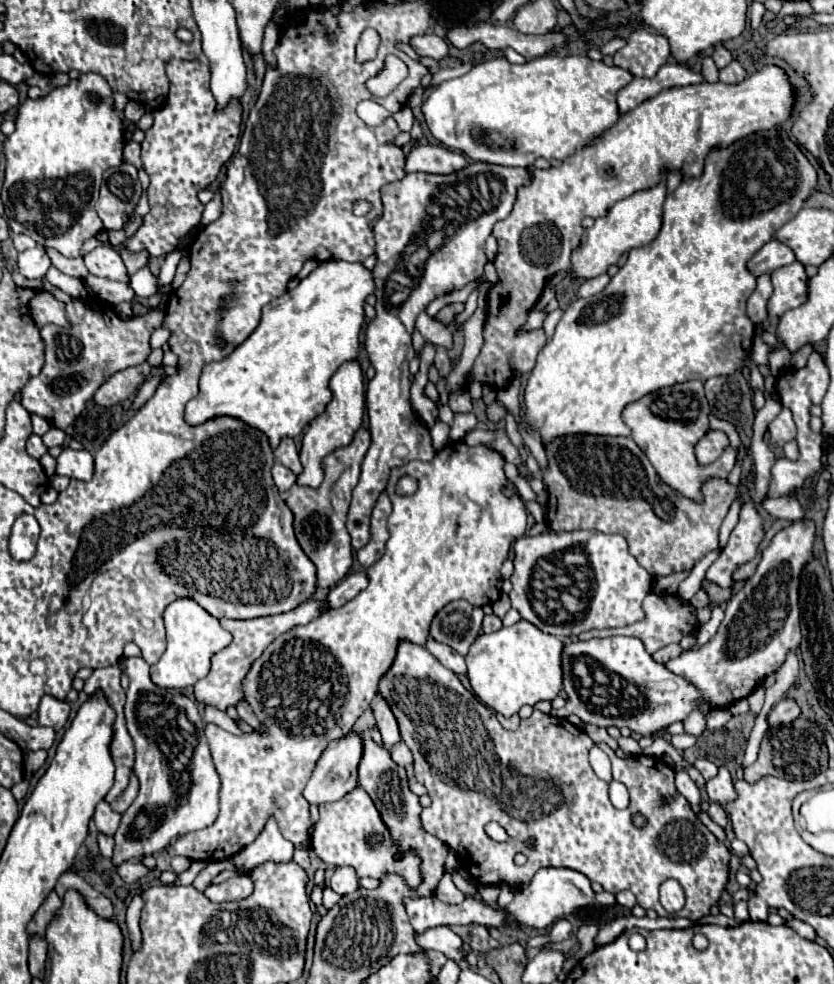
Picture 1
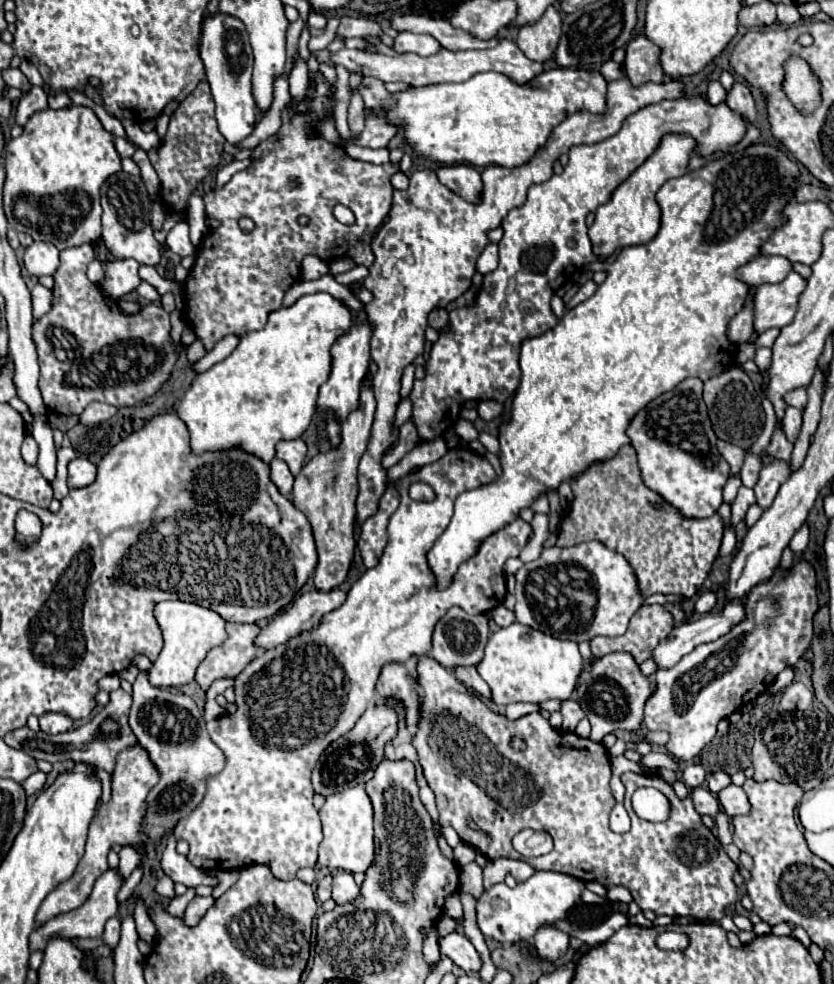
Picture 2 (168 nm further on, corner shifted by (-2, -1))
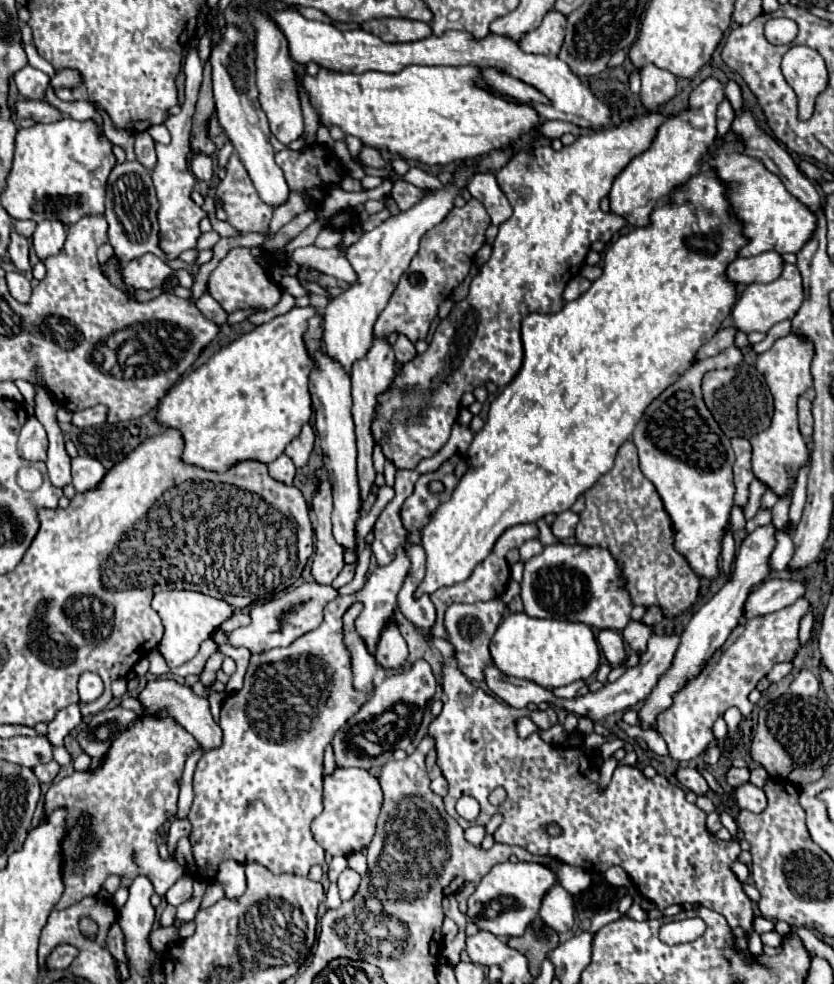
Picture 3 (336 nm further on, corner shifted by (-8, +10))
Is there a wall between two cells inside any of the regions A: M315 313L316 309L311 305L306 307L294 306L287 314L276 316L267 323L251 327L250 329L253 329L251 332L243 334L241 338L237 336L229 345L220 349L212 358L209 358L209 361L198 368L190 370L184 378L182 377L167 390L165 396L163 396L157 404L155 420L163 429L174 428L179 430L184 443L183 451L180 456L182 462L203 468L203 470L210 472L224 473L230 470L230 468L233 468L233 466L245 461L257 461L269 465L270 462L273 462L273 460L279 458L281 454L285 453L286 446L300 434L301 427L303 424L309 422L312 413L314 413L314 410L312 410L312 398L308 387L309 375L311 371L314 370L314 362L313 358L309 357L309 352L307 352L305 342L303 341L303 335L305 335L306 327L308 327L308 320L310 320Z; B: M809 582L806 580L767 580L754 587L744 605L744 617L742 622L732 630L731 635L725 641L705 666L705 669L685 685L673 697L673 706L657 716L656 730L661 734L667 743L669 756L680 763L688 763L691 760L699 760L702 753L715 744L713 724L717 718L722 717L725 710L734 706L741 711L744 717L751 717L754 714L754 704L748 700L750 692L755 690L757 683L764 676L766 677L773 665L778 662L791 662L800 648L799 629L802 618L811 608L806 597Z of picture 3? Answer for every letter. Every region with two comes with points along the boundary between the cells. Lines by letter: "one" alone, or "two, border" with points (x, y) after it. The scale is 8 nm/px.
A: one
B: two, border (805, 597), (799, 597), (792, 604), (775, 612), (743, 619)

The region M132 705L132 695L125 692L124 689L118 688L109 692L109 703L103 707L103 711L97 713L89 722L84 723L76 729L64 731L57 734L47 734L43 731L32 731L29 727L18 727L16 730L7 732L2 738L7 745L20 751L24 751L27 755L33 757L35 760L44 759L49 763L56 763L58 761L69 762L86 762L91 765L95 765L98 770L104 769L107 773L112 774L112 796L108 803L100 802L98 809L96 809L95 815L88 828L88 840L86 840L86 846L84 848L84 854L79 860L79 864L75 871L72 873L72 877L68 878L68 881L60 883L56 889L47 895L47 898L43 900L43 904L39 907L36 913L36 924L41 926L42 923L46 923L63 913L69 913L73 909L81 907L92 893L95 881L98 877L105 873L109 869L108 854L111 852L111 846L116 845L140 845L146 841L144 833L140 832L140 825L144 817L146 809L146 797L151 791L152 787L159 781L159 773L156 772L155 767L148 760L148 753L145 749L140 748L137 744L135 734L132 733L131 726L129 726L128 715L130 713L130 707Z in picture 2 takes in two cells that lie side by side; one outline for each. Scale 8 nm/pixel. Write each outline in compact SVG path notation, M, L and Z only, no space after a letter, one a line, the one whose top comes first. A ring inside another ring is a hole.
M118 688L109 692L109 703L103 707L103 711L76 729L47 734L43 731L32 731L24 726L7 732L2 738L13 749L24 751L35 760L44 759L52 764L58 761L86 762L95 765L98 770L104 769L107 773L113 774L119 753L137 744L128 722L131 705L132 695Z
M136 744L125 749L116 757L116 767L112 774L112 796L108 803L100 802L98 809L88 828L88 840L84 848L84 854L72 877L68 881L60 883L56 889L47 895L43 904L36 913L36 924L41 926L63 913L69 913L73 909L81 907L92 893L95 881L109 869L108 854L111 846L116 845L140 845L146 841L144 833L140 832L140 825L146 809L146 797L152 787L159 781L159 773L148 760L145 749Z

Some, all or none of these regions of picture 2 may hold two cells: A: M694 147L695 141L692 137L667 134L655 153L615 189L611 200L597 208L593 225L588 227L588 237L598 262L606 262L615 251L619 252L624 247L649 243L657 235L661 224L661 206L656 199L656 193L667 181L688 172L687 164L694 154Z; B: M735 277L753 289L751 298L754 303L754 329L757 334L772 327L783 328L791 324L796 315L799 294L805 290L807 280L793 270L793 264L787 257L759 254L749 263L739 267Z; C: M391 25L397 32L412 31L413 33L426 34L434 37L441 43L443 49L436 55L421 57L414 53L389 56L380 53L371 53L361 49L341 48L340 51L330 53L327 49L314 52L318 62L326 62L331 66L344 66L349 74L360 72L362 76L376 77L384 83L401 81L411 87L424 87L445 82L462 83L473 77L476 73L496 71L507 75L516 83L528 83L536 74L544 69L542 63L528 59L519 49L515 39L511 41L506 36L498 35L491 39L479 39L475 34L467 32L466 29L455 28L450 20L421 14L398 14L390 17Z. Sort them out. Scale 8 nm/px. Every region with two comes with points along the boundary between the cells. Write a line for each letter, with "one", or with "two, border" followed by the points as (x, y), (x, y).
A: one
B: two, border (792, 270), (778, 282), (764, 282), (753, 289)
C: two, border (503, 36), (494, 46), (488, 48), (469, 48), (463, 50), (443, 48)

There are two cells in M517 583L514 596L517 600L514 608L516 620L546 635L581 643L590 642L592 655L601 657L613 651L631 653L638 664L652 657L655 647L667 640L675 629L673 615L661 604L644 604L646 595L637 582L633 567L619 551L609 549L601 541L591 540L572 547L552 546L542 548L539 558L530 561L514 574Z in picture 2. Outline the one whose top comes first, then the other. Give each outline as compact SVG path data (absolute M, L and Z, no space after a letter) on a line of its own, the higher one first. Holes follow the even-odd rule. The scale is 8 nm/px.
M591 540L572 547L552 546L542 548L539 558L530 561L514 574L517 583L514 596L517 600L514 608L516 620L546 635L581 643L590 642L593 637L617 637L627 632L631 618L636 610L644 605L646 595L637 582L633 567L619 551L609 549L601 541Z
M644 604L636 610L628 629L617 637L593 637L590 641L591 652L595 657L626 651L631 653L638 664L652 657L655 647L667 640L675 629L673 615L661 604Z

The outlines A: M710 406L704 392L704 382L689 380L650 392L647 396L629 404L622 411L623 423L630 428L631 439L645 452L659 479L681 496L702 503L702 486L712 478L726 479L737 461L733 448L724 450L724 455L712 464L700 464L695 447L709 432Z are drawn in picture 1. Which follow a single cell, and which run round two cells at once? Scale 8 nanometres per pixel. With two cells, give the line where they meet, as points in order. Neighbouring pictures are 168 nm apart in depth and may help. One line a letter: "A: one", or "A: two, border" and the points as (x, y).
A: one

